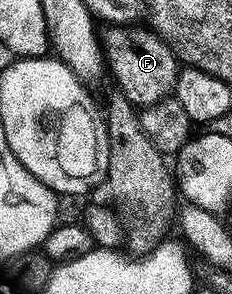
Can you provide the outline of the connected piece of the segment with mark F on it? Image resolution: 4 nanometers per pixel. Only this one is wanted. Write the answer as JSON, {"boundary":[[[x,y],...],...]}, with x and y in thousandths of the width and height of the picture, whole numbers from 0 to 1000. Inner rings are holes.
{"boundary":[[[474,85],[444,116],[444,167],[453,204],[478,265],[504,276],[500,303],[569,361],[621,367],[681,357],[690,344],[733,330],[763,299],[772,214],[746,187],[746,170],[690,116],[655,99],[603,102],[603,85],[552,88]]]}

